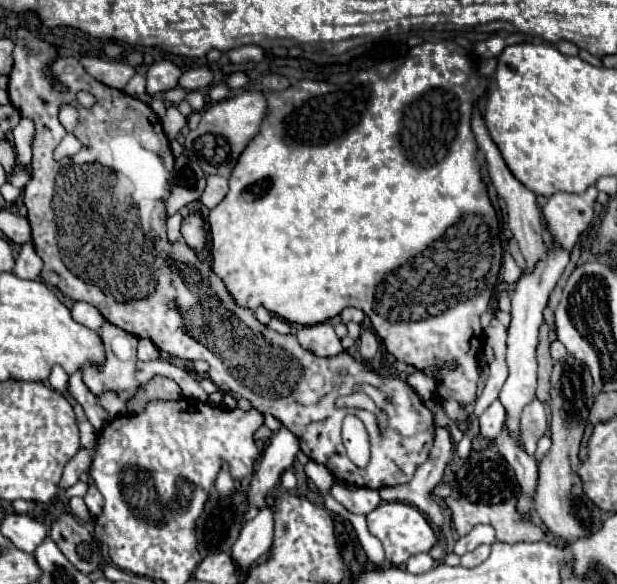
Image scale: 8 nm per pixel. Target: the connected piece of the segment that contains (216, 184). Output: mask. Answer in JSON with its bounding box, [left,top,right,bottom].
[201,176,229,210]

